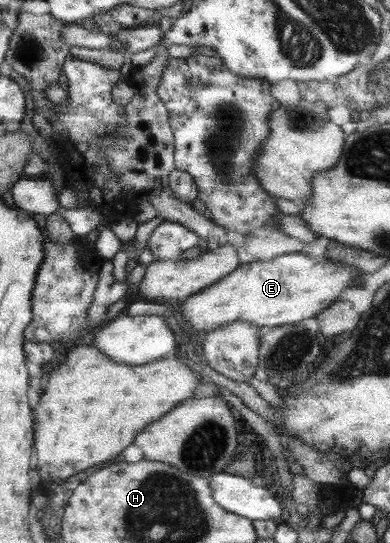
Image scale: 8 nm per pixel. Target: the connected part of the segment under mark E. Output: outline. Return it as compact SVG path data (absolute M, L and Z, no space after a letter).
M290 253L270 261L256 260L240 264L218 283L191 295L181 303L181 315L198 335L207 335L224 325L244 322L260 327L279 327L299 323L315 315L338 299L338 294L360 276L353 267L342 263L318 263L306 255Z

